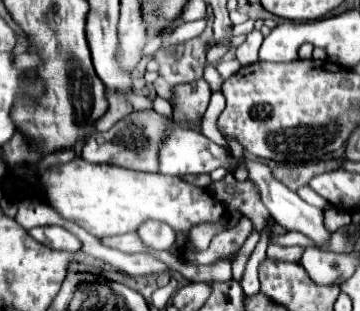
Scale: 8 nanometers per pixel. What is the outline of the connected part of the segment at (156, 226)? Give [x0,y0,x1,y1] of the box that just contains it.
[137,220,175,250]

